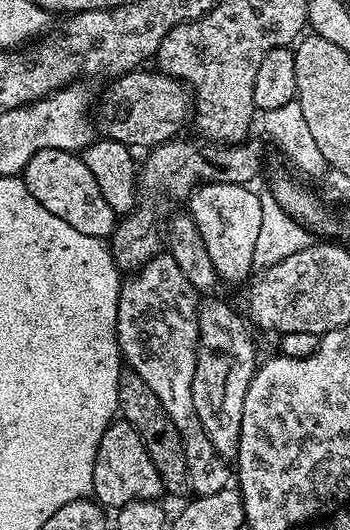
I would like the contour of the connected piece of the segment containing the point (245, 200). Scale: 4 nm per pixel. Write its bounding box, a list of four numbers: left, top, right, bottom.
[189,183,261,282]

